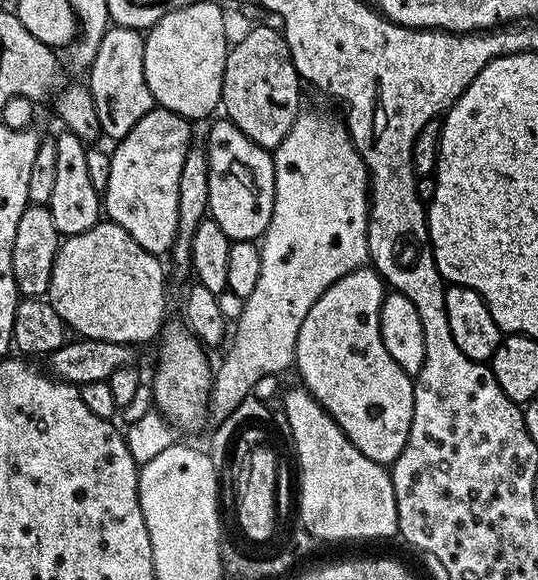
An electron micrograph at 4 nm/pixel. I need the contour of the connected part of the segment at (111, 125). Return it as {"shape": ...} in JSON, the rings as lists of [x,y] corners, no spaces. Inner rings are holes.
{"shape":[[[115,25],[108,28],[106,35],[101,39],[101,47],[97,47],[97,55],[89,66],[91,72],[91,106],[95,108],[95,114],[99,120],[99,128],[102,136],[118,139],[129,132],[149,108],[149,94],[145,83],[145,37],[140,30],[130,29],[124,25]]]}

